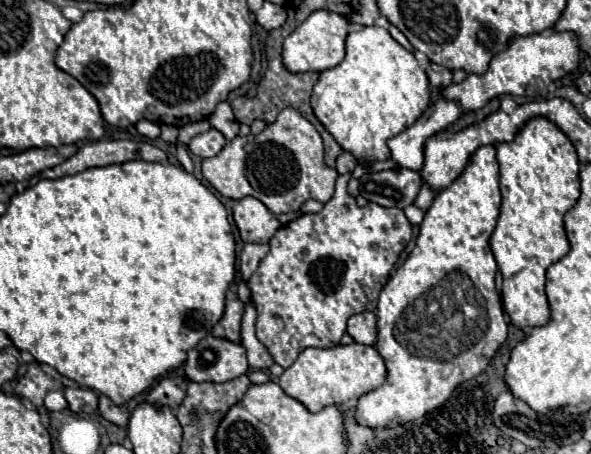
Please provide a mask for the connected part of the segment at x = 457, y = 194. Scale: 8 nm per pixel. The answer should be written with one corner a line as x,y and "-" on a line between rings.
484,145
480,147
466,171
462,173
462,177
458,177
450,187
442,189
436,197
434,197
434,203
430,205
430,209
426,211
426,217
420,225
420,235
416,239
416,247
412,249
412,253
408,255
408,259
404,261
404,265
400,265
396,269
396,273
390,277
390,281
386,283
386,287
380,291
380,299
378,299
378,309
376,309
376,315
378,315
378,341
376,341
376,349
378,353
384,357
384,363
386,363
386,369
388,369
388,377
384,381
382,387
362,395
358,399
358,405
356,405
356,419
362,423
362,425
368,425
368,427
396,427
400,423
406,423
406,421
414,421
426,413
430,413
432,409
438,409
440,405
444,405
452,391
468,381
468,379
474,379
476,375
480,375
490,359
494,357
494,353
498,351
498,347
506,341
506,335
508,335
508,323
504,319
504,311
502,311
502,301
500,301
500,295
496,291
496,285
494,285
494,275
496,275
496,261
494,261
494,255
492,255
492,249
490,249
490,237
494,233
494,227
496,227
496,221
498,221
498,213
500,213
500,203
502,203
502,197
500,197
500,173
498,173
498,161
496,161
496,147
494,145

